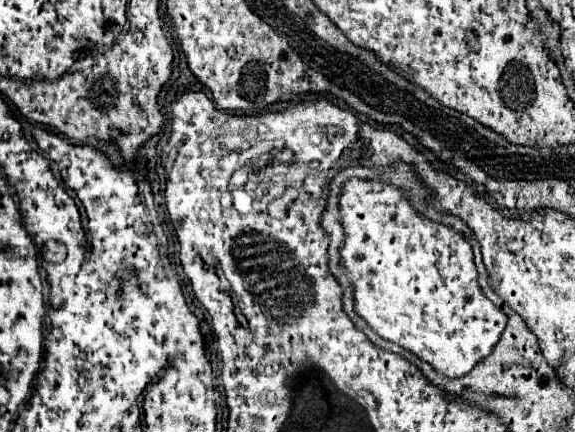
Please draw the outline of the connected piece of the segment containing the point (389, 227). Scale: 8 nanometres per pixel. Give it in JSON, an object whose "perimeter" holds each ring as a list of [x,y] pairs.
{"perimeter":[[[347,181],[339,197],[339,205],[343,213],[341,223],[347,235],[341,255],[355,285],[355,311],[377,335],[413,351],[439,373],[447,377],[461,377],[469,373],[493,351],[507,321],[505,313],[497,309],[477,285],[471,245],[451,227],[433,225],[431,221],[419,217],[407,203],[401,189],[381,181]]]}

